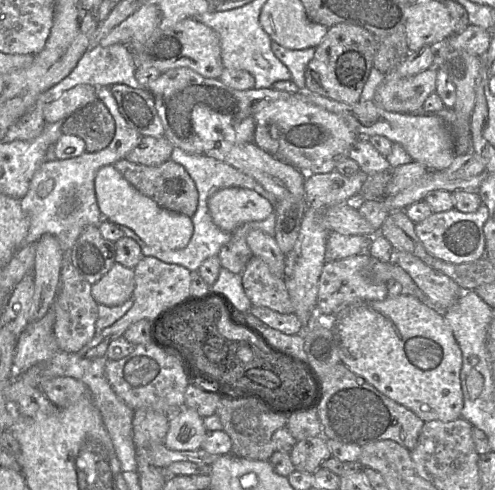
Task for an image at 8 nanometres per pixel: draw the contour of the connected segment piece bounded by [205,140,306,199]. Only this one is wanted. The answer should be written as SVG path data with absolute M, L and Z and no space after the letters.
M226 140L216 142L213 148L205 150L205 155L223 161L256 180L275 199L285 196L304 196L305 174L294 166L260 149L255 143L231 143Z

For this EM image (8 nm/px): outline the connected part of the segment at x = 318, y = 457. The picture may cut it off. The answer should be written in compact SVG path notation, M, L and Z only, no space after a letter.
M323 435L297 441L290 453L296 470L311 474L315 473L322 463L331 456Z

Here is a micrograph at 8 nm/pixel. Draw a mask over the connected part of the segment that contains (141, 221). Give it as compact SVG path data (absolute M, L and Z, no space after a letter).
M113 165L102 167L94 179L97 205L110 222L132 229L147 245L158 250L180 250L189 243L194 226L191 217L168 211L141 194Z

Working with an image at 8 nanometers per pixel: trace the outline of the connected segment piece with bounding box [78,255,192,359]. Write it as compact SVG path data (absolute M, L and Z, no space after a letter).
M145 256L135 266L135 288L133 291L133 305L126 314L113 325L105 328L85 345L78 354L88 359L106 356L109 344L124 335L132 324L140 320L154 321L170 305L182 302L191 297L192 272L187 268L165 263L155 257Z

